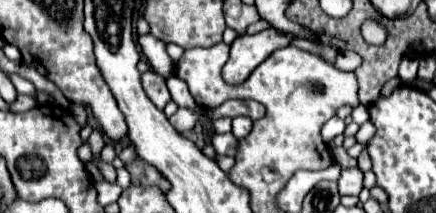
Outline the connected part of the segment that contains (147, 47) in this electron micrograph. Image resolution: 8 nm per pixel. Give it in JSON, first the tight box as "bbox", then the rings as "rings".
{"bbox":[139,34,173,78],"rings":[[[147,34],[147,36],[139,36],[139,44],[141,44],[141,50],[147,56],[149,64],[153,66],[153,70],[159,72],[161,76],[169,78],[173,74],[173,62],[167,56],[166,43],[155,40],[151,34]]]}

